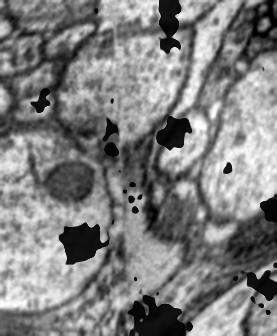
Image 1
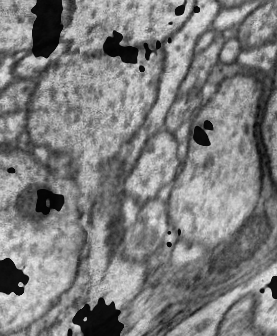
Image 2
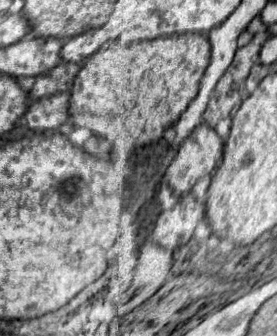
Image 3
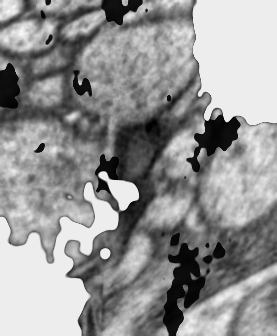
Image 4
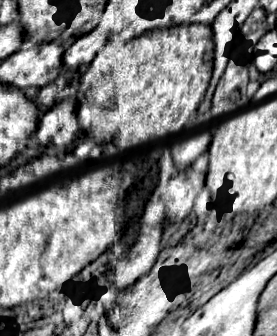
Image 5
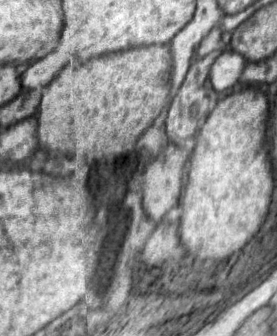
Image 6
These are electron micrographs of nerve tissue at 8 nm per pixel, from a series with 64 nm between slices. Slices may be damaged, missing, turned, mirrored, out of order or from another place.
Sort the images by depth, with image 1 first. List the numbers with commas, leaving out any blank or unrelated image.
1, 2, 3, 4, 5, 6

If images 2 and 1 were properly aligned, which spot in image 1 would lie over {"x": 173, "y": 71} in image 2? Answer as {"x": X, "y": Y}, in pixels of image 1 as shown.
{"x": 207, "y": 47}

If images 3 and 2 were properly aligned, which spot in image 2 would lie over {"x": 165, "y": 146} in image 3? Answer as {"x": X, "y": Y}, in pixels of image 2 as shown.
{"x": 129, "y": 155}

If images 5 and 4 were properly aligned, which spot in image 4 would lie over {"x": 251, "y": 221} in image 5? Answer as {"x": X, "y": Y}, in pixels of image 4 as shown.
{"x": 242, "y": 239}

